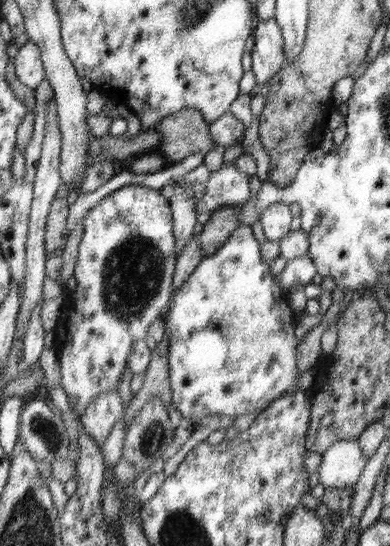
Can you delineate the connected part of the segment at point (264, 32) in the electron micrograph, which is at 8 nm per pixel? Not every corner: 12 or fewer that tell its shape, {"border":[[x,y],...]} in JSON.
{"border":[[275,17],[256,25],[252,72],[264,86],[285,62]]}

